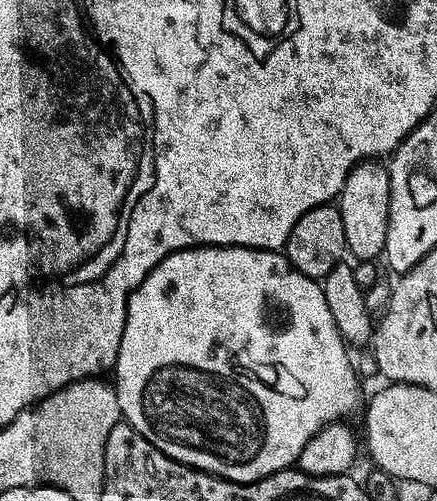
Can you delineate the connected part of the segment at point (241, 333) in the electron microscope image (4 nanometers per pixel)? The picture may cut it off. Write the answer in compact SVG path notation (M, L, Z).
M197 246L171 252L146 274L146 278L130 294L126 322L122 330L122 342L118 346L118 358L114 369L114 387L121 417L142 438L149 440L158 450L170 458L197 468L200 472L211 472L223 480L249 484L266 478L275 472L291 469L297 463L303 448L327 424L335 424L347 412L361 407L360 380L352 369L348 357L349 345L340 337L338 326L326 306L326 294L317 281L300 273L280 250L267 248L217 248Z

